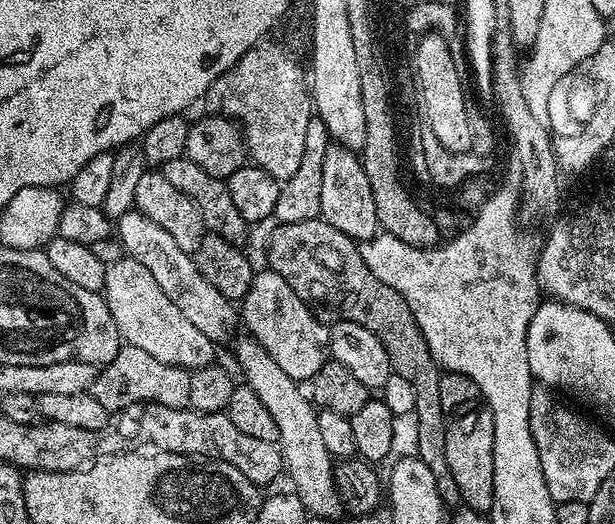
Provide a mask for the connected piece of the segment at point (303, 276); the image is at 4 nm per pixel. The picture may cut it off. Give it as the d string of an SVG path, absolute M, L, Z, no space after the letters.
M317 219L306 223L277 224L275 228L268 241L267 268L282 275L282 279L294 287L294 291L317 317L332 323L362 323L366 331L374 331L374 335L382 339L382 347L386 347L386 355L390 355L392 372L402 375L402 379L407 379L410 387L414 387L414 407L418 415L416 456L426 463L426 467L430 467L434 483L438 483L438 495L445 506L459 506L461 500L458 487L446 464L448 421L442 411L438 387L442 370L434 355L430 355L430 347L426 347L426 339L410 307L406 307L406 299L402 299L394 287L386 287L386 283L382 283L382 279L378 279L378 275L366 267L357 242L342 235L342 231L330 227L330 223Z

